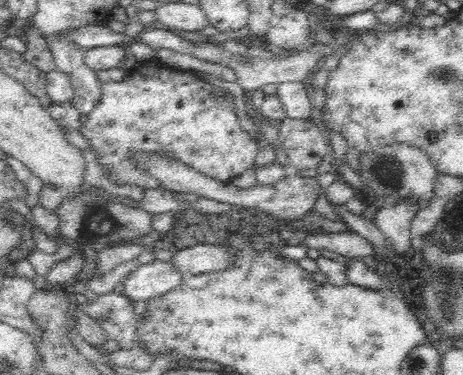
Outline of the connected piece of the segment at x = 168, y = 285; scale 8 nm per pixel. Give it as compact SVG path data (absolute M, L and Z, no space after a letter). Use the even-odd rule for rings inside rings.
M154 260L131 271L118 286L118 290L132 302L146 302L173 291L175 287L181 285L181 281L183 281L183 274L176 265Z

